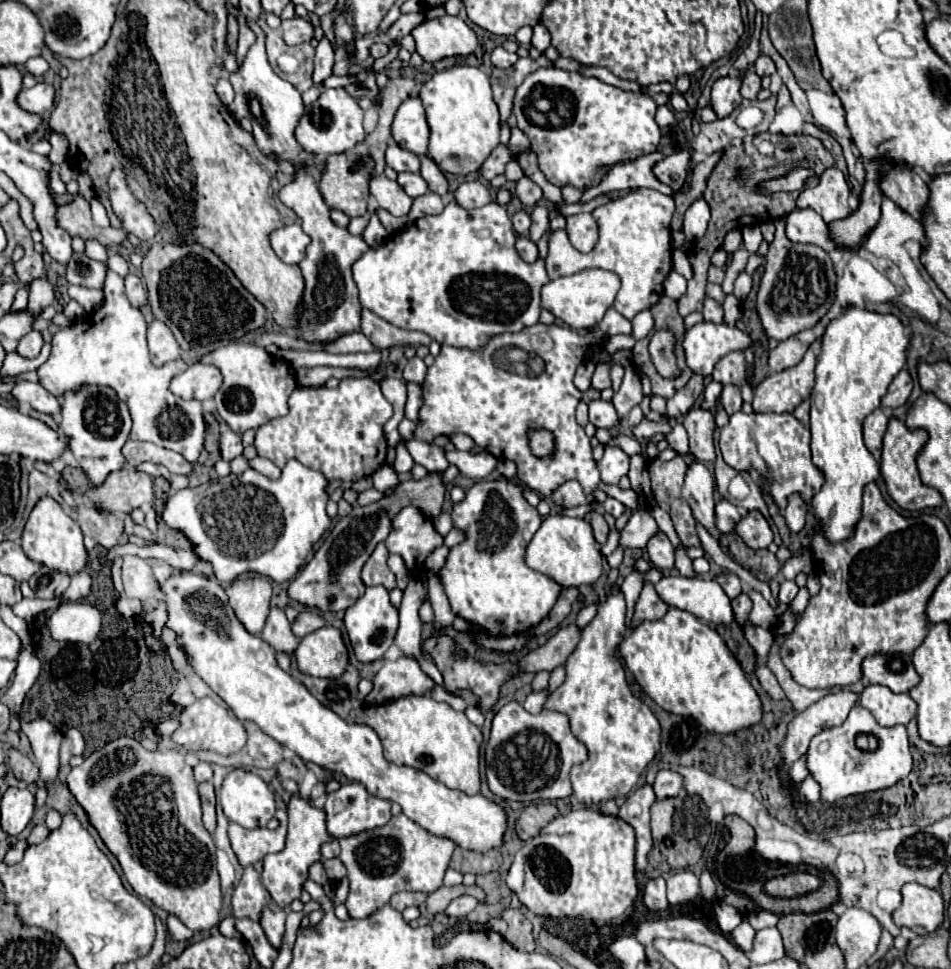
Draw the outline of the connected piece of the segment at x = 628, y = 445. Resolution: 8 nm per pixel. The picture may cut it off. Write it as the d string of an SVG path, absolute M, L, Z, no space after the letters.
M618 435L618 437L612 437L606 445L612 445L612 447L618 447L622 449L626 455L640 455L642 453L642 447L640 443L634 439L634 437L626 437L626 435Z

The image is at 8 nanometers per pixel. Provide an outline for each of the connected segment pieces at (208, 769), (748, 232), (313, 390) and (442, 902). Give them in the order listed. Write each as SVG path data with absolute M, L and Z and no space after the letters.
M206 761L198 763L198 765L194 767L194 777L196 777L198 783L202 783L202 781L210 781L210 779L212 779L212 765L206 763Z
M748 225L742 229L742 237L744 237L744 247L754 253L758 249L758 245L762 243L762 233L758 225Z
M368 377L364 379L344 379L336 389L328 387L296 387L290 395L290 411L286 417L272 419L256 429L254 447L258 457L274 461L276 467L284 467L288 459L298 459L308 469L324 473L328 481L358 481L372 475L384 465L386 459L386 437L384 423L392 417L392 405L382 395L380 387Z
M442 885L440 889L436 889L434 893L430 893L430 895L426 897L426 909L428 909L428 913L432 913L432 915L444 913L446 907L448 907L448 903L450 903L452 899L460 897L460 895L472 895L472 897L476 897L480 903L484 901L484 891L482 891L480 887L476 887L476 885L472 885L472 887L464 887L464 885L444 887L444 885Z

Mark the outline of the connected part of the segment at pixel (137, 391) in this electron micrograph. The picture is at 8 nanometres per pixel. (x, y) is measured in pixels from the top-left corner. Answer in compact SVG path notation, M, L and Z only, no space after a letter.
M108 271L104 295L106 299L96 313L80 323L60 329L54 335L52 353L48 361L38 367L38 383L56 397L62 397L66 389L76 389L78 385L110 385L130 409L130 439L150 441L180 453L190 463L196 463L204 447L206 425L202 417L202 405L200 401L182 401L168 389L172 377L182 373L188 365L182 359L170 361L162 367L154 367L150 363L144 315L140 309L134 309L128 303L122 277Z

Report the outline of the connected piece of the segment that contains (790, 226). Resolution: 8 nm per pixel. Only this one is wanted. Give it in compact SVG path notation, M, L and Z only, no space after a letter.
M794 209L786 215L786 237L794 243L810 243L826 251L834 249L828 237L828 225L812 209Z

